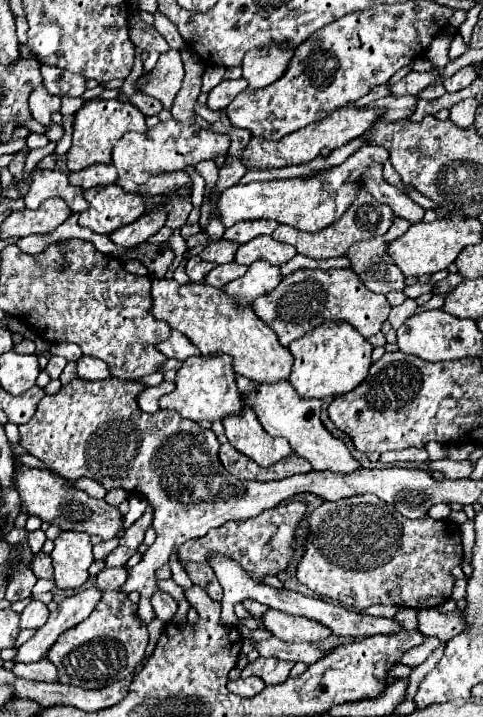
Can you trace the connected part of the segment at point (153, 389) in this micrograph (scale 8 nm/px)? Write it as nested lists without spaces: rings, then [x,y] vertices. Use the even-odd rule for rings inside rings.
[[[162,382],[158,386],[148,386],[144,388],[140,394],[138,394],[138,406],[144,410],[144,412],[156,412],[160,406],[158,406],[158,398],[162,394],[168,394],[170,390],[174,390],[174,382]]]

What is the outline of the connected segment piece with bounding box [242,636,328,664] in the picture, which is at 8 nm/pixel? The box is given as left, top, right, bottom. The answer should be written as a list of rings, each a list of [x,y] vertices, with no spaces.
[[[274,636],[264,642],[258,642],[256,646],[252,646],[250,642],[244,642],[242,652],[248,654],[252,648],[256,648],[260,652],[260,656],[264,656],[264,658],[272,656],[278,660],[292,660],[292,662],[304,662],[304,664],[314,664],[316,660],[320,660],[328,654],[326,650],[318,650],[310,642],[284,642]]]

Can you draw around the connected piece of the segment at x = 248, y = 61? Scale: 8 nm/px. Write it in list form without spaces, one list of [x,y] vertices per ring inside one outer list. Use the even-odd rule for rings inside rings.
[[[280,44],[248,50],[242,60],[242,70],[244,78],[248,80],[248,88],[252,90],[266,88],[278,78],[282,78],[292,54],[294,48],[284,48]]]

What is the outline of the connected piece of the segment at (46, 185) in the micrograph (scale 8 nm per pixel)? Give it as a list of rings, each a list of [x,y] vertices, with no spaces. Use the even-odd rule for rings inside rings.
[[[36,170],[32,174],[32,182],[28,192],[24,194],[24,204],[30,210],[36,210],[48,198],[62,198],[66,200],[72,212],[86,210],[88,202],[82,198],[82,188],[70,186],[68,176],[56,170]]]

